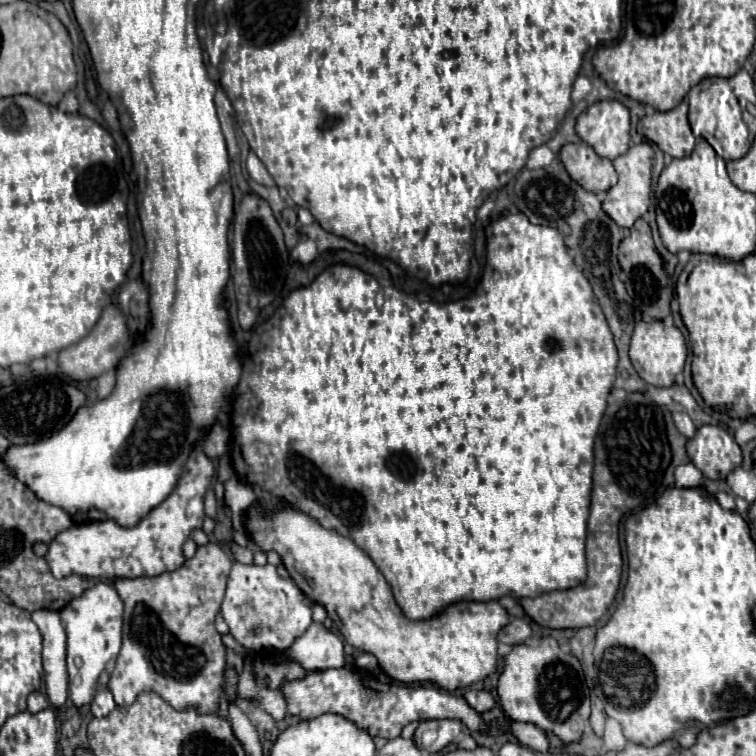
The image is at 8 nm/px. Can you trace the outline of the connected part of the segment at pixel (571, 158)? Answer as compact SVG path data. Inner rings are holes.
M586 142L564 144L560 158L572 180L576 180L588 192L608 190L616 178L614 166L608 158L602 158Z

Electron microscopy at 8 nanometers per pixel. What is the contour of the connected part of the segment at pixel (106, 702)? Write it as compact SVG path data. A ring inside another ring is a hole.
M102 690L102 692L98 692L98 694L94 696L94 700L92 700L92 714L94 714L96 718L104 718L104 716L108 716L114 708L116 708L116 702L114 702L110 690Z

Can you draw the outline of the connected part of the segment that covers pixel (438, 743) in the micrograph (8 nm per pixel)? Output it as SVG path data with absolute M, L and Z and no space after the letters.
M426 720L420 722L414 740L420 748L434 754L446 748L460 734L460 730L462 730L460 720Z

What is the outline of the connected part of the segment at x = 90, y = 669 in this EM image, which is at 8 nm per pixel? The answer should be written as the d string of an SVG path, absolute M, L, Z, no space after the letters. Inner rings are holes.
M98 582L88 588L84 596L72 600L60 612L66 636L68 636L68 694L76 708L86 706L94 696L94 686L108 660L112 660L120 652L122 642L122 600L112 584ZM74 658L82 658L82 668L74 666Z

